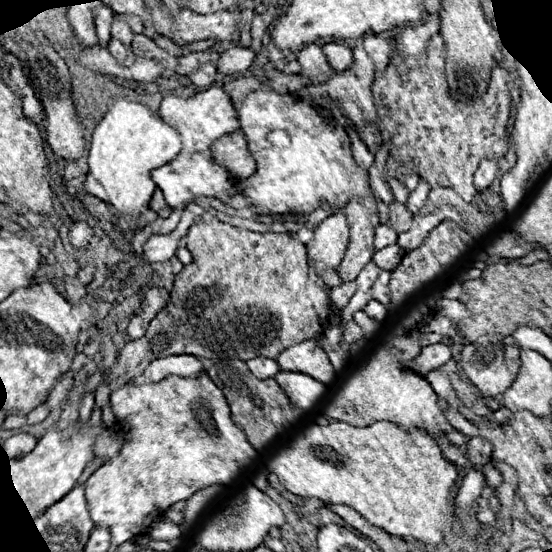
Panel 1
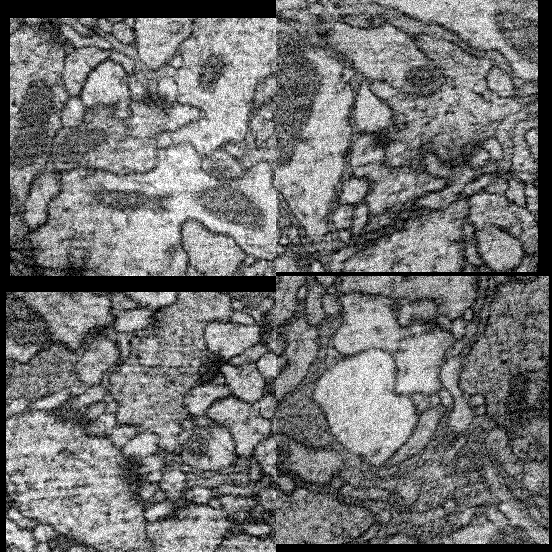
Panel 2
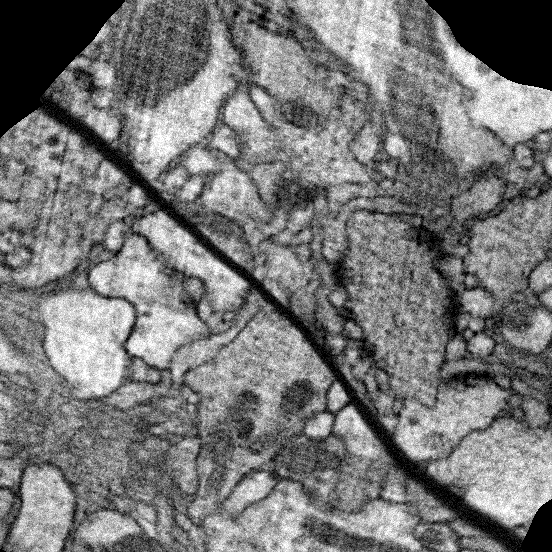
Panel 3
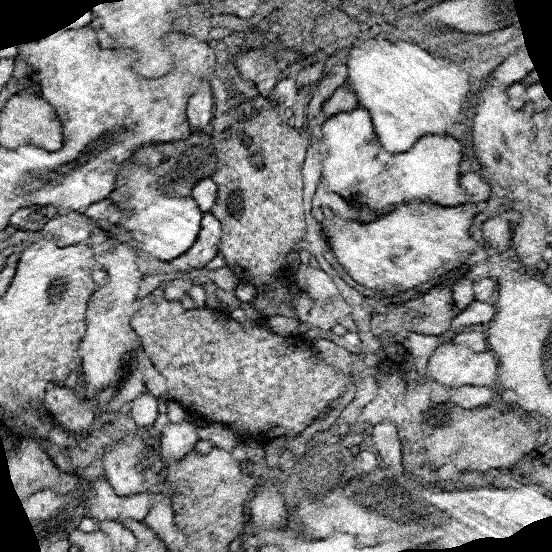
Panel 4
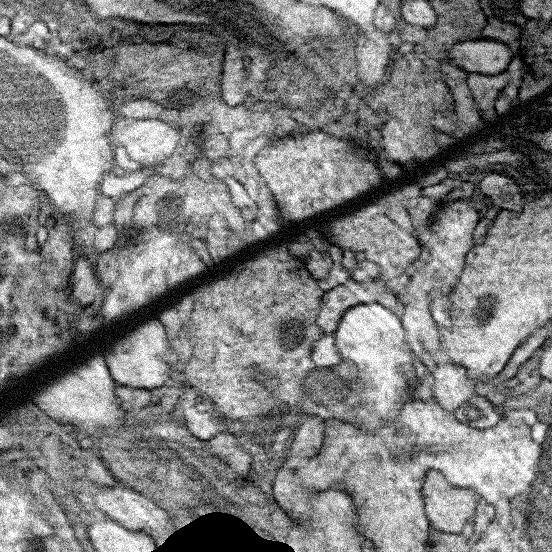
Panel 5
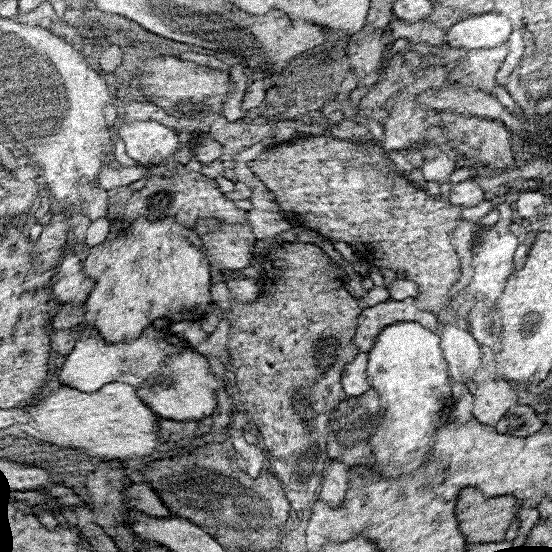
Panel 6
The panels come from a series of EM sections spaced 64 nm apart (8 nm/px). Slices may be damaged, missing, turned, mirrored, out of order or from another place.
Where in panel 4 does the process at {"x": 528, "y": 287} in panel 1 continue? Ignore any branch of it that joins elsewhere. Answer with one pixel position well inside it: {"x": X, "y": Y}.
{"x": 207, "y": 507}

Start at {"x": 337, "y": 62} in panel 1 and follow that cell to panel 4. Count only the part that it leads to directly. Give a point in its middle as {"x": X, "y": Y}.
{"x": 480, "y": 313}

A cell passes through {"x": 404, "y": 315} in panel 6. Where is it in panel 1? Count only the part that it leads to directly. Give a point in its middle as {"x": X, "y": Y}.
{"x": 309, "y": 358}

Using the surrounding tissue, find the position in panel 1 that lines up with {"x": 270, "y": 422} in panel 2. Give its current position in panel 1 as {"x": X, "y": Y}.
{"x": 549, "y": 411}

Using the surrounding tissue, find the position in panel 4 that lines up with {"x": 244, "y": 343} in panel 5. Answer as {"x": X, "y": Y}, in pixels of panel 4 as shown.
{"x": 267, "y": 189}

